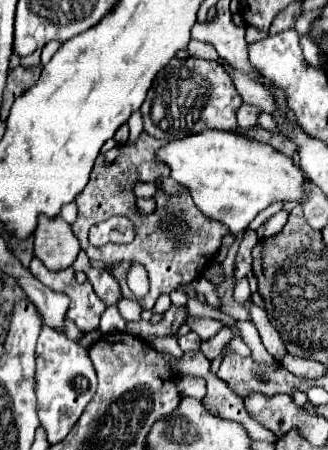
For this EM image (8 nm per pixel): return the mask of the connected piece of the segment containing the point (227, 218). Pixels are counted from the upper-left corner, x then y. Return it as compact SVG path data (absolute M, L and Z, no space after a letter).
M204 130L180 140L170 140L156 152L156 162L162 162L170 168L170 176L190 190L190 196L194 204L212 220L222 222L230 228L232 234L238 234L248 228L248 224L256 218L260 210L264 210L274 200L306 200L306 194L302 194L302 186L306 184L306 176L300 168L294 166L292 158L280 154L268 144L262 144L258 140L252 140L244 134L236 134L232 130Z

